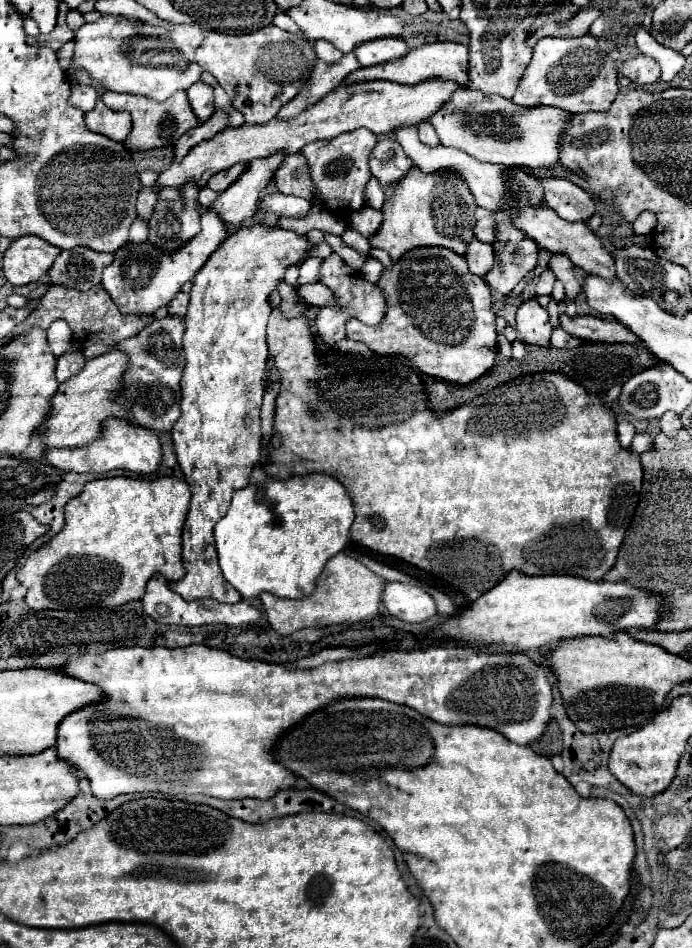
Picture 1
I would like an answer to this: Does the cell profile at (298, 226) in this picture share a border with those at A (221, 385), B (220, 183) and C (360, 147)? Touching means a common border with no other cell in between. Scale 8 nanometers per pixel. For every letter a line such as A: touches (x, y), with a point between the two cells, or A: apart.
A: touches (292, 230)
B: apart
C: touches (328, 208)

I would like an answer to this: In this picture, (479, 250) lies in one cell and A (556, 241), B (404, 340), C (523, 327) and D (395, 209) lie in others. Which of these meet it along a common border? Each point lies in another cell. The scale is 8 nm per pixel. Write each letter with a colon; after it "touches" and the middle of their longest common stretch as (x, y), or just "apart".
A: apart
B: touches (469, 269)
C: apart
D: touches (467, 245)

